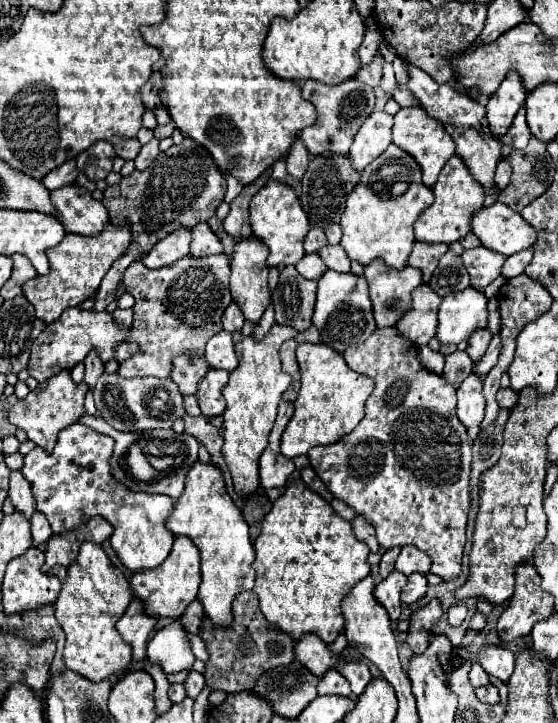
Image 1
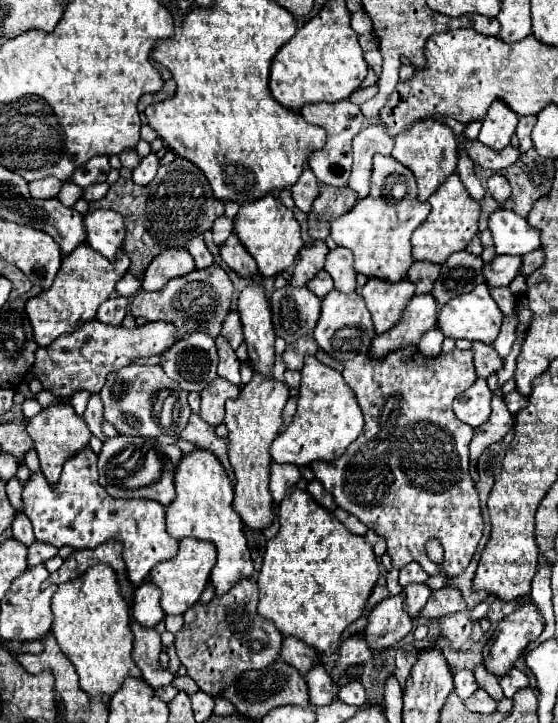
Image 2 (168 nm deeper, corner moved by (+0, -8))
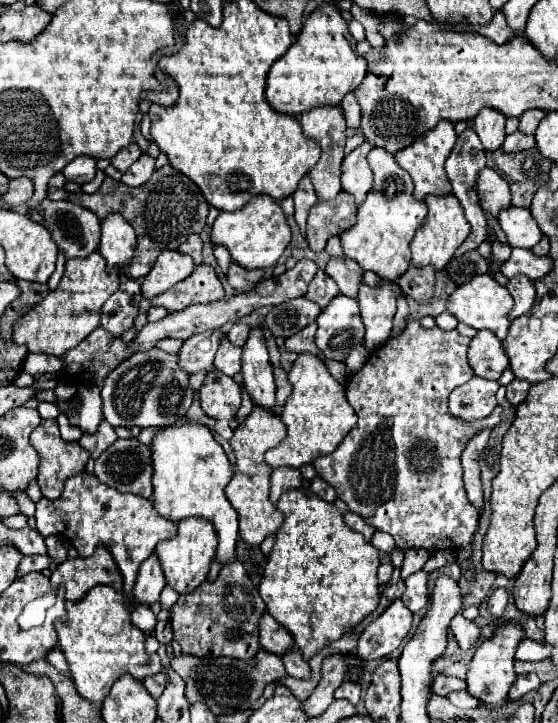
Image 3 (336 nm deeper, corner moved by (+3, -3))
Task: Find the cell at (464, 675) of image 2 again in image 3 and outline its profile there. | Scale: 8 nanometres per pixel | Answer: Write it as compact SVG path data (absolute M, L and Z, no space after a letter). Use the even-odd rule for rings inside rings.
M436 675L432 679L432 693L436 693L436 695L448 695L450 691L460 691L460 689L466 689L464 679L446 677L446 675Z

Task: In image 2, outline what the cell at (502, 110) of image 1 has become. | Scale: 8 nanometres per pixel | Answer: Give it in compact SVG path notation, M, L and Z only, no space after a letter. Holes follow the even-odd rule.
M495 100L483 118L479 140L493 150L503 150L515 134L517 118L519 116L505 102Z

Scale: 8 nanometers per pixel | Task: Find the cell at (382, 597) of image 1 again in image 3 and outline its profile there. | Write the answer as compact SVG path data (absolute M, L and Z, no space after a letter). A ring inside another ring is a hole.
M396 599L376 621L372 621L358 639L356 655L364 661L382 659L392 653L410 633L412 613Z

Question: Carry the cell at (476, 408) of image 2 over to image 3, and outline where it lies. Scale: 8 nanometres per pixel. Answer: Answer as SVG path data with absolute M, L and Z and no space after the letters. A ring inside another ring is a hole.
M472 377L468 383L456 387L450 393L448 407L452 417L462 419L462 421L476 421L488 417L496 403L496 391L498 391L496 381L488 381L482 377Z

